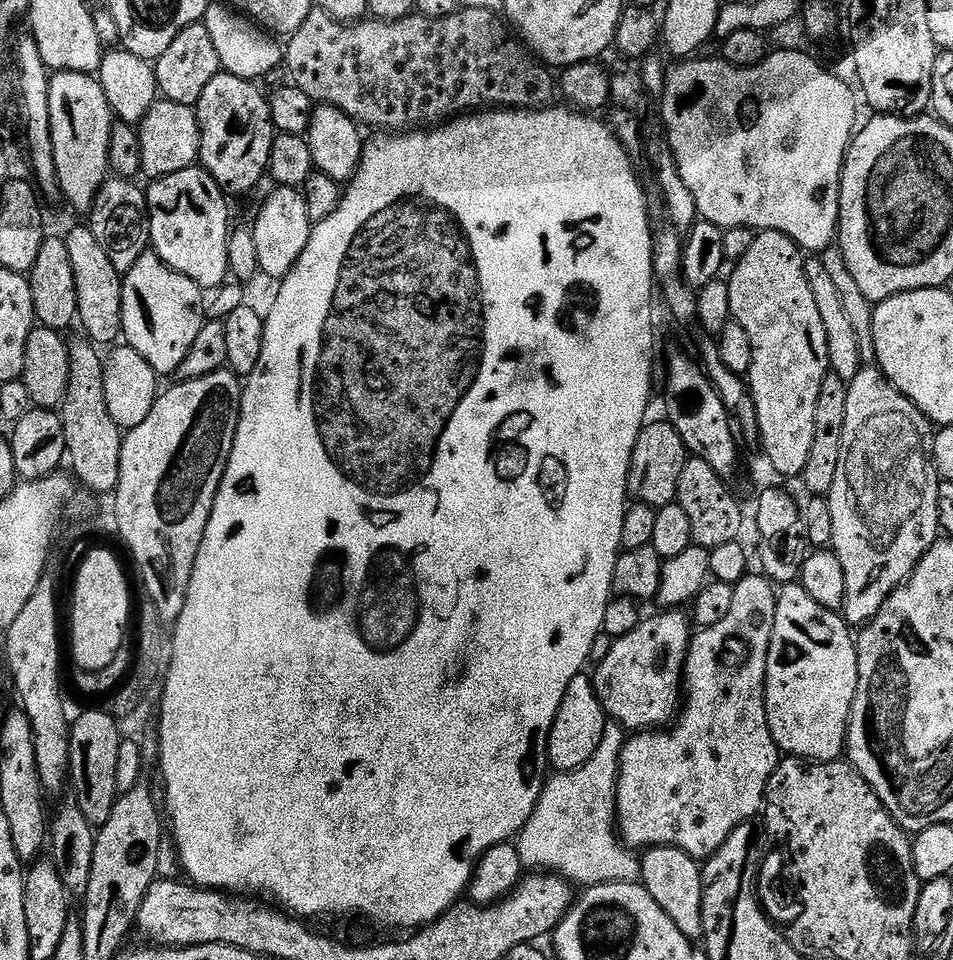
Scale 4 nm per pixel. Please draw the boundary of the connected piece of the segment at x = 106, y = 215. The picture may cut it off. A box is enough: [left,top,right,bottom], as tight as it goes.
[90,178,152,273]

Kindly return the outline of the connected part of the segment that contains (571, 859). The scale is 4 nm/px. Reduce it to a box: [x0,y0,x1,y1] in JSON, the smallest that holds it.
[514,723,640,886]

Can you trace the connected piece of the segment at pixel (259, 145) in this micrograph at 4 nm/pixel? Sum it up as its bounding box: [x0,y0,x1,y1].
[194,70,274,198]

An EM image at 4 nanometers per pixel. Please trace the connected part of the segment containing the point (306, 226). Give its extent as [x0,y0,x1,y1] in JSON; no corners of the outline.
[250,187,314,282]

